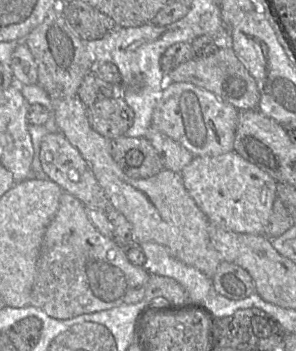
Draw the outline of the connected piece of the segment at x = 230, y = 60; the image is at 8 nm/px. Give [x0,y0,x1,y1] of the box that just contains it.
[166,45,260,111]

